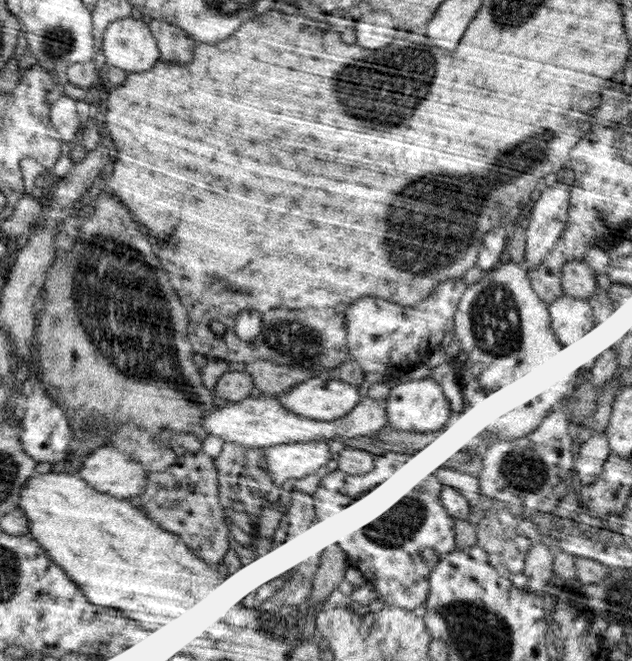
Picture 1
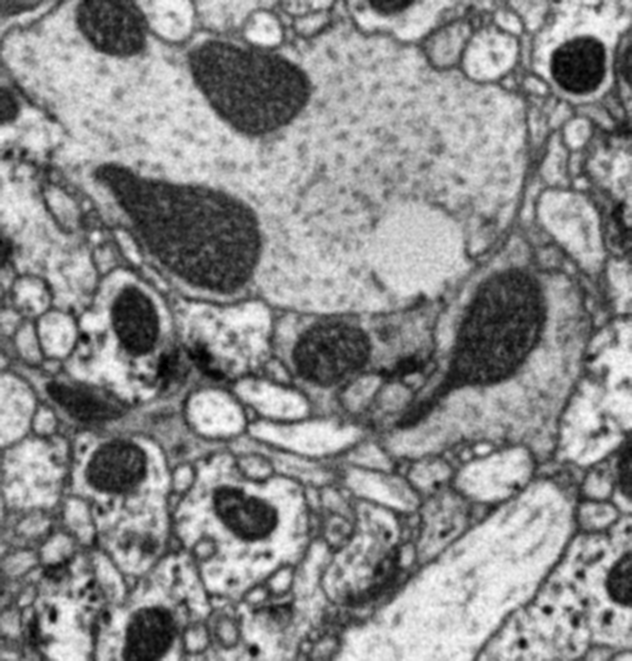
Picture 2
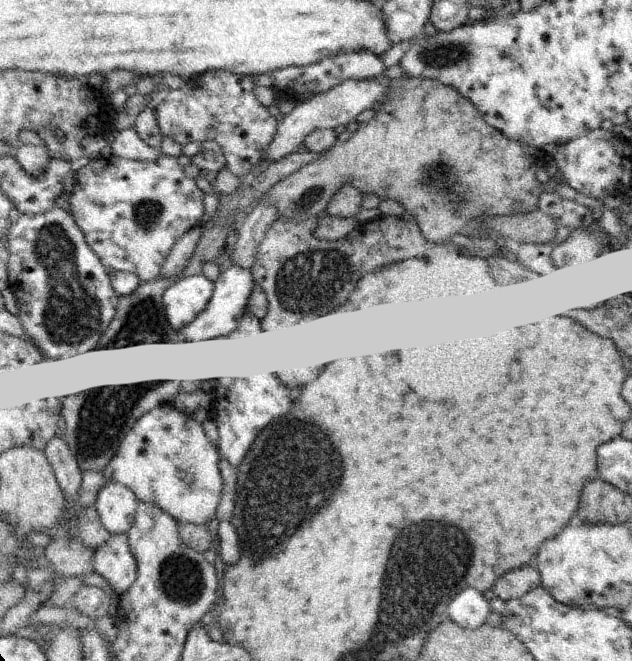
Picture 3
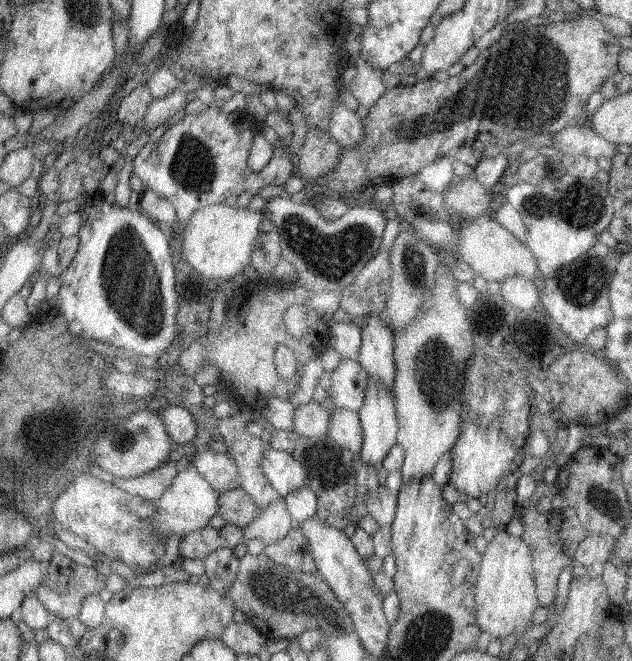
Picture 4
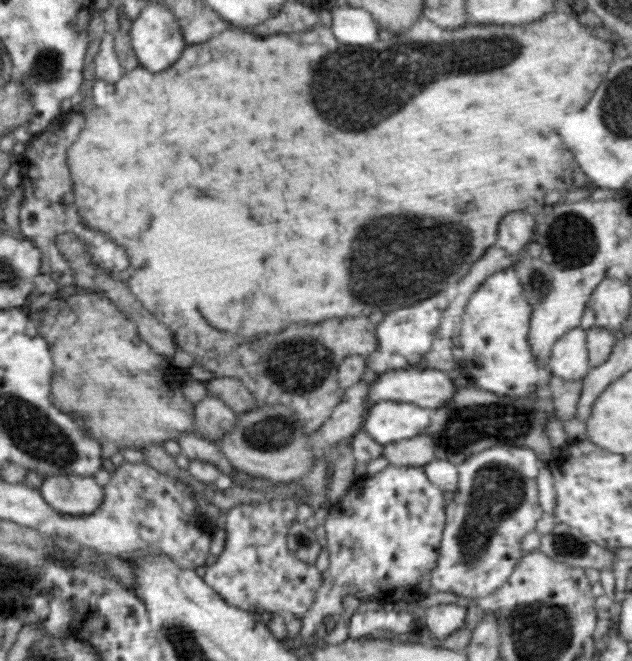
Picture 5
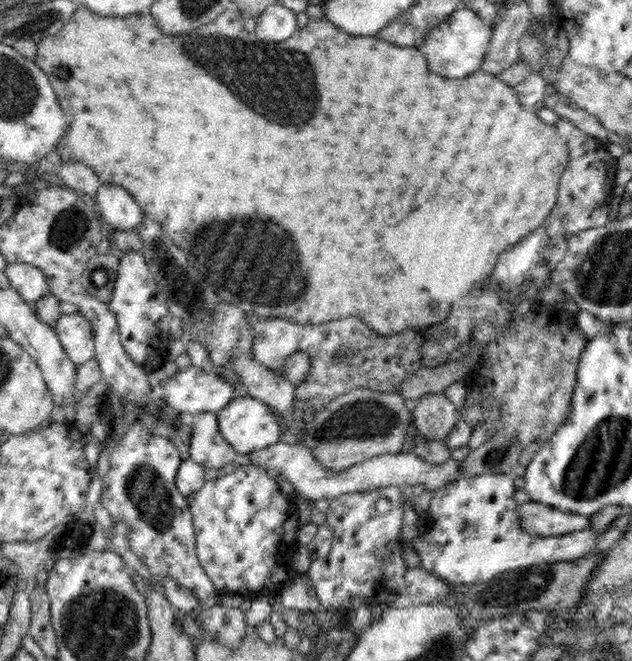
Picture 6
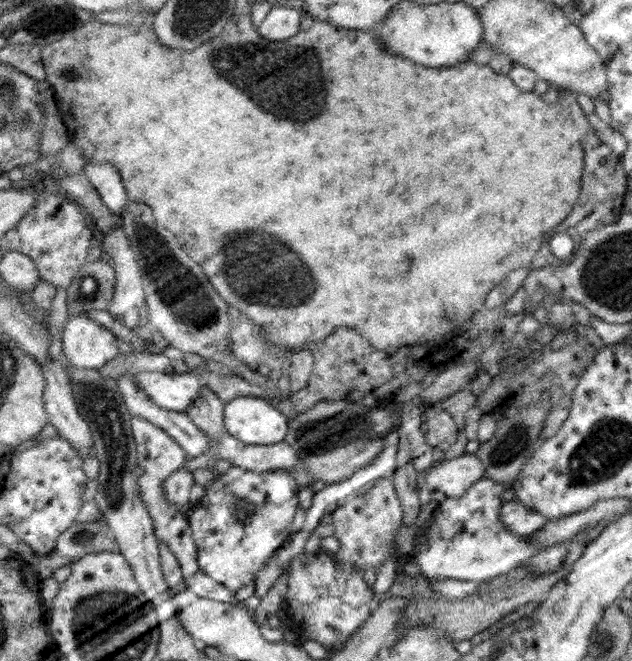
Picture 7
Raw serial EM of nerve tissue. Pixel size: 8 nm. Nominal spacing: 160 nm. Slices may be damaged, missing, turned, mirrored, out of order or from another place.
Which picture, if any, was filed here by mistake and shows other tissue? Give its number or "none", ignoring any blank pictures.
4

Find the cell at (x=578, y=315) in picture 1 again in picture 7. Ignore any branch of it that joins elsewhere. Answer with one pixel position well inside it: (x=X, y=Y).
(x=87, y=345)

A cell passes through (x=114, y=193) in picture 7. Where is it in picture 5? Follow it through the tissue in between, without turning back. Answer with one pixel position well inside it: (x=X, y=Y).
(x=515, y=232)

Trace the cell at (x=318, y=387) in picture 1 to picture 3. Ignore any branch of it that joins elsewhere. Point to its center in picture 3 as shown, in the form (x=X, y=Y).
(x=233, y=285)

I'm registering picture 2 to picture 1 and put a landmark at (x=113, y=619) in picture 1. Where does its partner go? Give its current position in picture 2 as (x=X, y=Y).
(x=512, y=626)

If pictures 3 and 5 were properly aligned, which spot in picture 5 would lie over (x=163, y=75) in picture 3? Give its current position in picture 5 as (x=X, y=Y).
(x=281, y=633)

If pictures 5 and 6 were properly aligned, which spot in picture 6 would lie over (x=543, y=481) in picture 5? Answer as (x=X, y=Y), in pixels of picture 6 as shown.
(x=92, y=466)

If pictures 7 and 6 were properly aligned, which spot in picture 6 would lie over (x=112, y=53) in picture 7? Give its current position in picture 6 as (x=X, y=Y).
(x=114, y=49)

